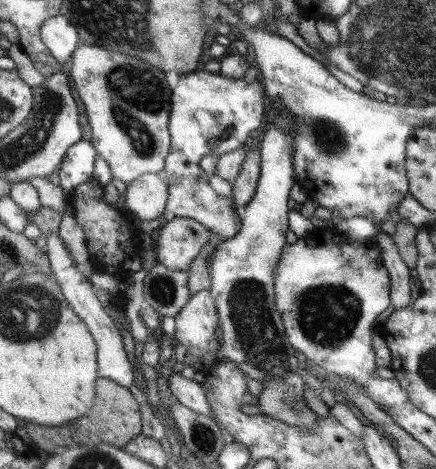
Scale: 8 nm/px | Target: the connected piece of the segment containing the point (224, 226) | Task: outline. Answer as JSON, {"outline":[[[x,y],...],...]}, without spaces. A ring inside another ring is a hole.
{"outline":[[[184,177],[174,178],[170,180],[168,185],[168,201],[166,204],[166,211],[163,214],[169,220],[174,217],[186,217],[202,223],[204,227],[207,227],[214,234],[222,236],[224,241],[234,237],[234,234],[240,232],[241,219],[239,214],[234,216],[235,203],[233,199],[228,197],[222,197],[218,195],[209,182],[201,179],[200,177]]]}

